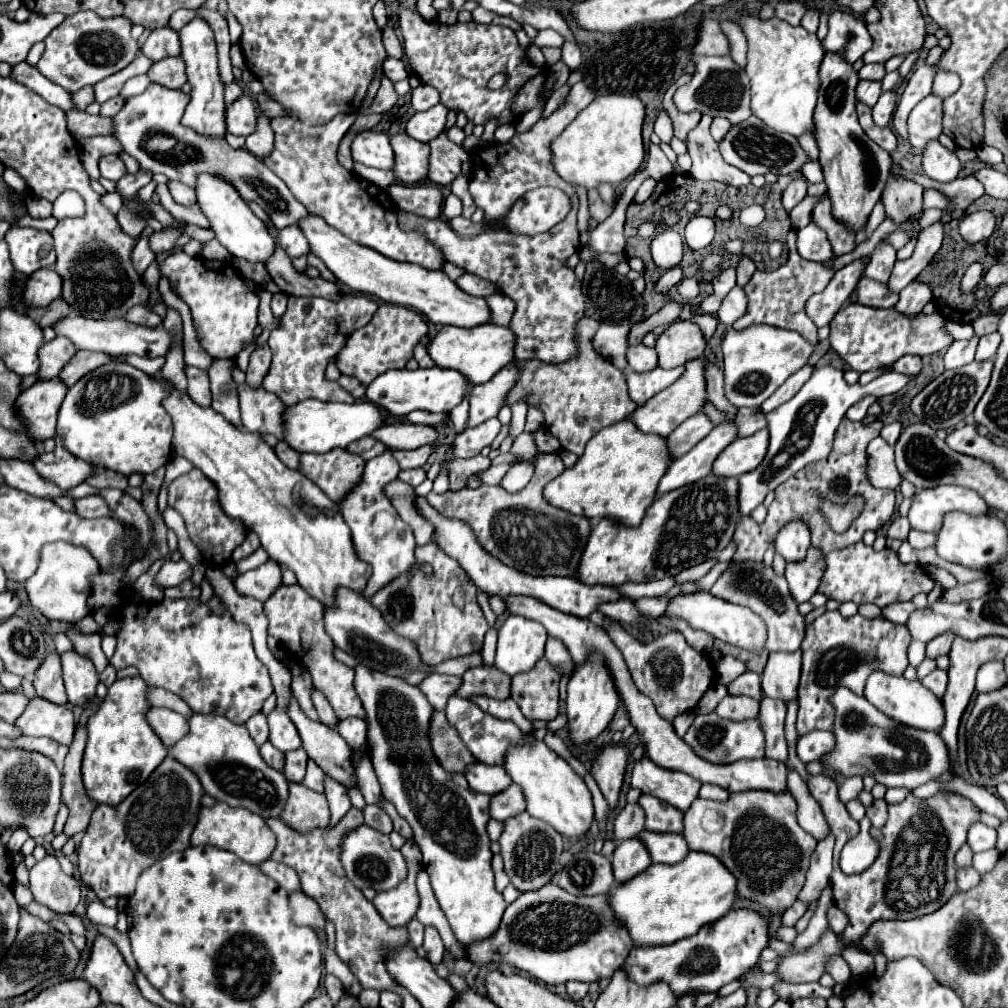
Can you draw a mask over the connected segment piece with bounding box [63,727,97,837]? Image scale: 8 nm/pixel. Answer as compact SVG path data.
M77 727L63 765L63 803L69 809L69 817L63 833L67 837L85 831L91 813L97 807L97 803L87 797L81 783L81 759L83 759L85 741L87 741L87 727Z

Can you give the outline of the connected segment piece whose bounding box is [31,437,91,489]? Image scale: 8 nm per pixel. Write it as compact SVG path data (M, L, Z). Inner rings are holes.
M55 437L55 441L55 451L39 453L31 461L31 465L35 465L37 473L41 473L41 477L45 477L47 481L61 485L61 489L71 489L91 475L91 465L87 461L81 461L79 457L73 457L73 453L63 447L61 437Z

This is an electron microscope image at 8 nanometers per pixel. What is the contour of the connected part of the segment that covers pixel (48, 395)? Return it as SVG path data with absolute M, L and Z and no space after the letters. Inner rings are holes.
M55 377L49 381L37 381L33 387L25 389L25 393L21 393L17 399L17 411L21 413L21 421L27 425L31 437L37 441L55 437L57 413L67 391L69 387L61 385L61 381Z

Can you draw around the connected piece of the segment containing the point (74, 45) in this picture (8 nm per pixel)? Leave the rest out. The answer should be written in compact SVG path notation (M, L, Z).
M79 11L67 17L45 37L45 51L37 63L39 73L49 81L61 85L69 93L79 91L85 85L121 71L137 57L137 41L131 39L131 23L125 17L103 19L93 11Z

